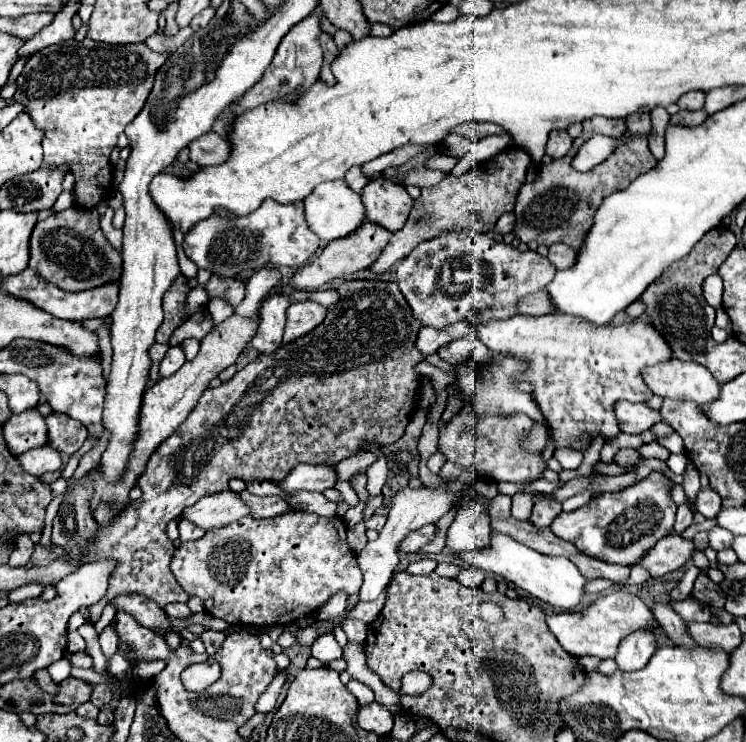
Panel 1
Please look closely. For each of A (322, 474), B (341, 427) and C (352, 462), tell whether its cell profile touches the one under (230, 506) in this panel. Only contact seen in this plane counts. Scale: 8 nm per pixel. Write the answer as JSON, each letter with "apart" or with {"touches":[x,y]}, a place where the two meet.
{"A":"apart","B":{"touches":[200,498]},"C":"apart"}

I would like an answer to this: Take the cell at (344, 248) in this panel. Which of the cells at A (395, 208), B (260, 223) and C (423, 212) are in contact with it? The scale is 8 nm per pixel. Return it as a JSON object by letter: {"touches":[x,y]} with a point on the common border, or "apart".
{"A":{"touches":[379,225]},"B":{"touches":[304,264]},"C":{"touches":[381,251]}}

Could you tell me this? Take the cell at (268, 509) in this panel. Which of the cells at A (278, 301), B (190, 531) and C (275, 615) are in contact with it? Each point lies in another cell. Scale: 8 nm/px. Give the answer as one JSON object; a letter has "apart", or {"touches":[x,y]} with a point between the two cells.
{"A":"apart","B":"apart","C":{"touches":[270,517]}}

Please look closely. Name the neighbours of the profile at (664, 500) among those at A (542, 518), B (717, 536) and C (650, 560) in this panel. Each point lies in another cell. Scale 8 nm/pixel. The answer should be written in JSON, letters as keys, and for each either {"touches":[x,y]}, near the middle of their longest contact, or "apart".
{"A":{"touches":[554,518]},"B":"apart","C":{"touches":[653,546]}}

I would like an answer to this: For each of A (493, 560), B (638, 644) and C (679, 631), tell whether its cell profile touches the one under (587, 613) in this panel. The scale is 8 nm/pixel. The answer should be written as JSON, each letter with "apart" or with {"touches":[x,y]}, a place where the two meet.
{"A":{"touches":[566,610]},"B":{"touches":[630,634]},"C":{"touches":[654,616]}}

